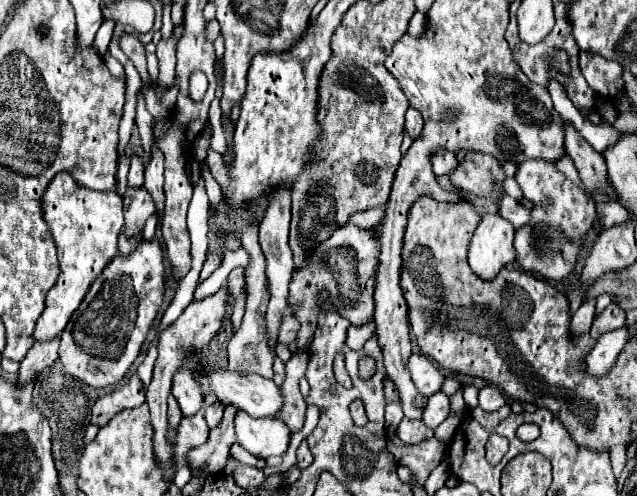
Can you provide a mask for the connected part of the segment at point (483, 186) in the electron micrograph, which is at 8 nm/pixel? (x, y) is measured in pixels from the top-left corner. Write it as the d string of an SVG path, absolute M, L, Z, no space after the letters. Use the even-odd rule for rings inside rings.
M481 153L481 159L461 161L449 173L449 179L459 189L465 189L479 197L497 201L497 193L503 193L505 175L495 157Z

